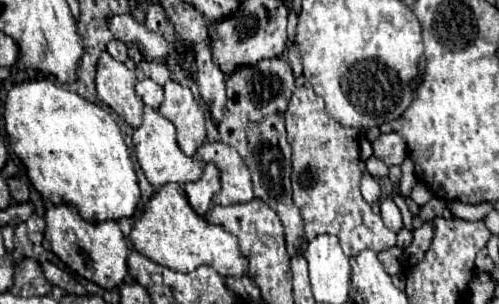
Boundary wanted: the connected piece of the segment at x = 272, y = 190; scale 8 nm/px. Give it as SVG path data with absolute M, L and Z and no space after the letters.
M279 57L263 59L253 67L241 67L227 79L227 111L219 123L219 139L237 149L251 171L255 197L265 201L281 219L285 227L285 241L289 257L303 251L305 229L299 209L291 199L291 147L285 135L283 113L295 91L295 77L291 65Z

